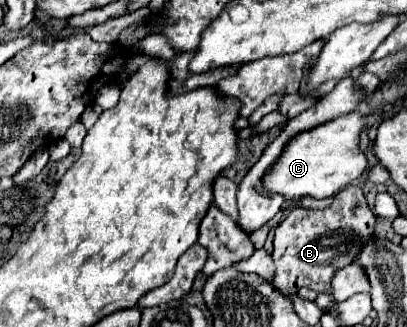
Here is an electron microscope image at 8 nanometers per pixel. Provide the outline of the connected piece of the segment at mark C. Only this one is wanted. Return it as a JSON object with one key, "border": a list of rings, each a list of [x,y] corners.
{"border":[[[350,112],[330,122],[324,122],[322,126],[296,134],[294,138],[288,140],[288,144],[282,148],[282,154],[264,172],[262,176],[264,190],[270,194],[280,194],[284,196],[284,200],[290,200],[290,202],[298,202],[306,196],[318,198],[318,200],[330,198],[340,188],[354,182],[368,168],[366,156],[358,148],[360,130],[364,128],[364,124],[372,128],[374,122],[382,116],[384,116],[382,112],[374,112],[368,116]]]}

